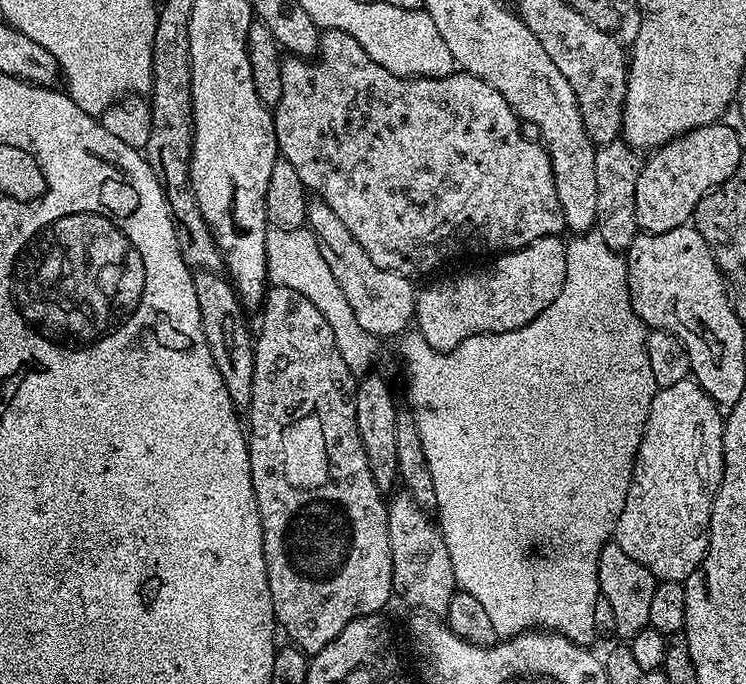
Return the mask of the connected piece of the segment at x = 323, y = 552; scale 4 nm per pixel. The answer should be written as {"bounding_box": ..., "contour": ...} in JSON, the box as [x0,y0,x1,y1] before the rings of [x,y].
{"bounding_box":[246,286,393,654],"contour":[[[272,286],[264,293],[264,302],[262,305],[262,313],[264,317],[260,320],[260,332],[255,333],[254,343],[256,346],[256,369],[254,370],[254,398],[252,399],[252,407],[246,416],[248,453],[250,454],[250,474],[252,475],[252,485],[254,486],[254,494],[256,495],[256,505],[260,511],[260,521],[262,522],[262,538],[264,539],[264,557],[266,558],[266,574],[270,582],[270,594],[274,602],[274,614],[276,615],[276,623],[289,636],[291,643],[299,648],[305,654],[315,654],[320,652],[334,638],[338,638],[338,634],[342,634],[342,630],[350,622],[354,622],[354,618],[359,616],[374,616],[383,613],[384,607],[388,604],[388,599],[393,599],[392,590],[392,559],[390,558],[390,534],[388,533],[388,509],[386,507],[385,497],[378,490],[378,486],[372,477],[370,470],[370,462],[366,462],[366,450],[362,446],[362,438],[358,434],[358,422],[356,421],[356,407],[354,406],[354,398],[356,397],[356,381],[357,377],[350,370],[350,366],[346,366],[346,361],[342,358],[342,354],[338,350],[338,342],[334,338],[334,330],[330,330],[330,322],[326,322],[326,318],[322,314],[322,310],[318,310],[318,306],[314,306],[314,302],[310,302],[310,298],[306,298],[306,294],[298,294],[298,290],[290,290],[290,286]]]}

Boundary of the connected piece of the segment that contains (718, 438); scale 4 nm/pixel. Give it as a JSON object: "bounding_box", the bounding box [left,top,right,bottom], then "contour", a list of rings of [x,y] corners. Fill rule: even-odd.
{"bounding_box":[614,378,725,582],"contour":[[[692,378],[674,382],[674,386],[659,389],[652,399],[652,405],[648,411],[648,421],[644,427],[644,437],[640,440],[636,465],[632,471],[632,485],[626,494],[626,506],[622,506],[622,518],[618,518],[614,543],[622,546],[622,550],[626,550],[626,554],[630,554],[630,558],[634,558],[634,562],[642,562],[642,566],[646,566],[646,570],[650,570],[657,581],[678,580],[683,582],[688,577],[697,575],[698,569],[703,565],[704,556],[708,553],[708,527],[712,517],[712,507],[716,501],[716,494],[720,491],[720,479],[724,476],[724,422],[725,417],[716,401],[711,400]]]}

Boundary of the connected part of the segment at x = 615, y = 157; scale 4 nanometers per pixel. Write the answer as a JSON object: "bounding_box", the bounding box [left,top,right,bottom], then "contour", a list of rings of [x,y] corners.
{"bounding_box":[594,138,642,253],"contour":[[[617,138],[610,144],[597,147],[594,158],[594,178],[598,178],[598,214],[595,232],[610,246],[610,250],[627,253],[638,234],[636,227],[636,187],[642,160],[623,139]]]}

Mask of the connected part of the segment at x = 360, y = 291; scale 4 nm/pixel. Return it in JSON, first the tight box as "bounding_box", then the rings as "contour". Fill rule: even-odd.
{"bounding_box":[307,198,417,336],"contour":[[[319,198],[308,201],[307,227],[316,235],[318,246],[322,250],[322,258],[326,258],[326,266],[330,266],[338,286],[342,286],[342,294],[346,294],[346,302],[350,302],[350,310],[354,310],[354,318],[358,318],[358,326],[371,336],[396,336],[399,332],[407,333],[416,315],[417,289],[412,289],[413,281],[397,272],[384,272],[358,246],[354,234],[346,230],[346,226]]]}

